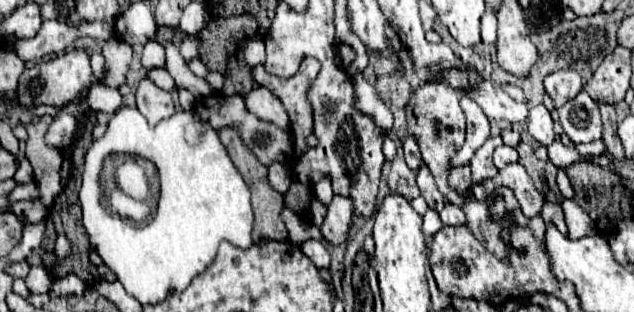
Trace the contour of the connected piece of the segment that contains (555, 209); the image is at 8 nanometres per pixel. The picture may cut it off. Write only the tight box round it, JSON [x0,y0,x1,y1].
[540,200,568,232]

